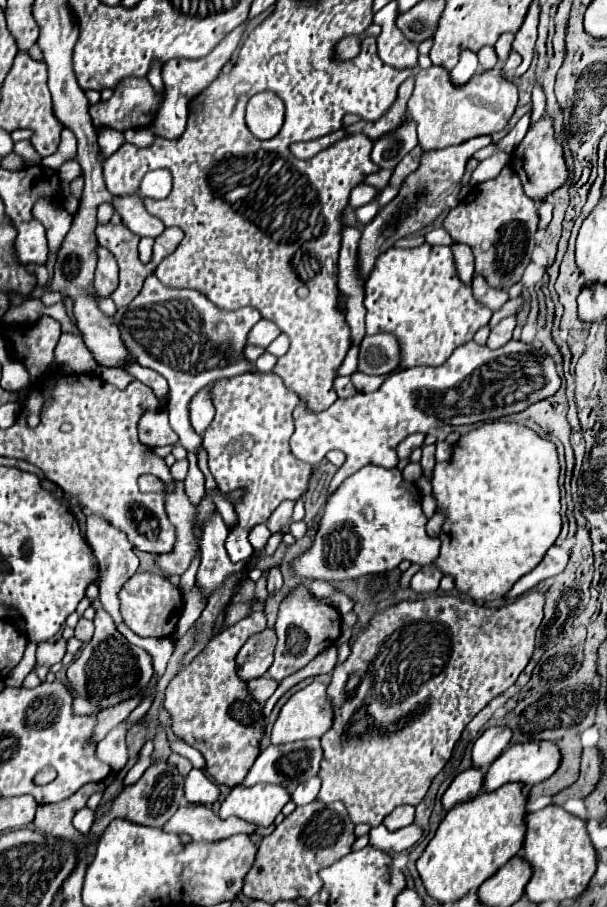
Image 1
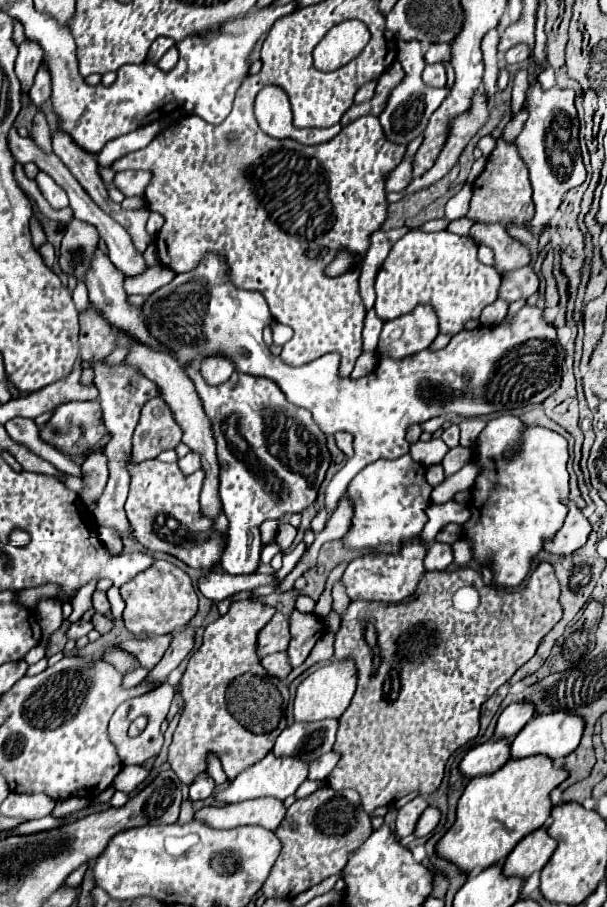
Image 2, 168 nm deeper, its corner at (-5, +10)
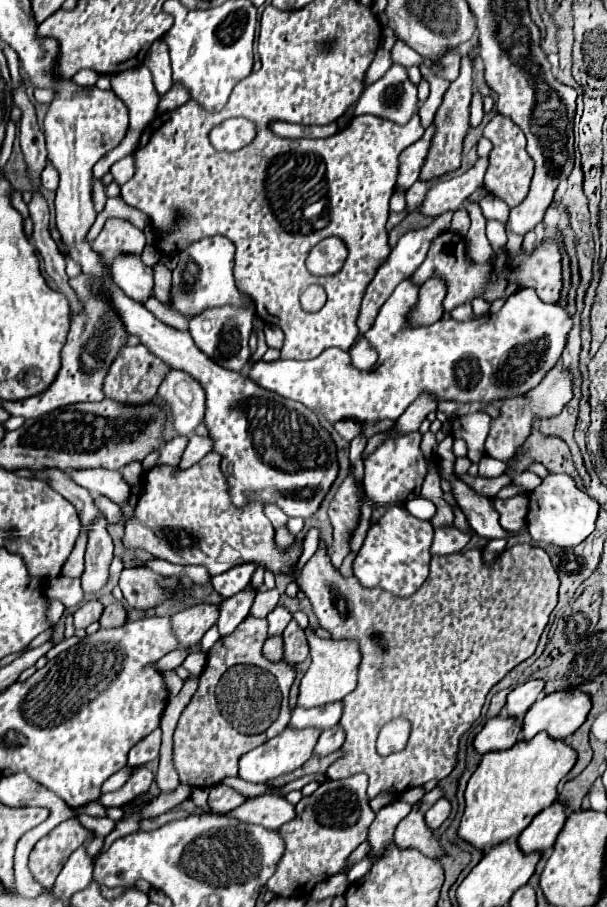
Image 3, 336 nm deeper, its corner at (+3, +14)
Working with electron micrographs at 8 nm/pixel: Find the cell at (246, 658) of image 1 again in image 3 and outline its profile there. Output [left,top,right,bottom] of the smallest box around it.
[267,606,291,636]

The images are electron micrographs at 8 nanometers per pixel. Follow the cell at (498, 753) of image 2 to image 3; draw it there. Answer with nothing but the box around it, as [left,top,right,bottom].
[473,716,523,754]

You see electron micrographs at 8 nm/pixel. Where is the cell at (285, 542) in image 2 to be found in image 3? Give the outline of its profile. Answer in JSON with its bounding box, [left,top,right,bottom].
[265,504,289,528]

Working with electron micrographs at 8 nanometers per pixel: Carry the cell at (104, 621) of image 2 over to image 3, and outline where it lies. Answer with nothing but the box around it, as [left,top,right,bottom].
[99,602,127,628]

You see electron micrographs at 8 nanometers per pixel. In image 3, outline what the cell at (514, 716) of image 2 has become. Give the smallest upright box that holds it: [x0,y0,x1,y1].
[505,680,545,718]

